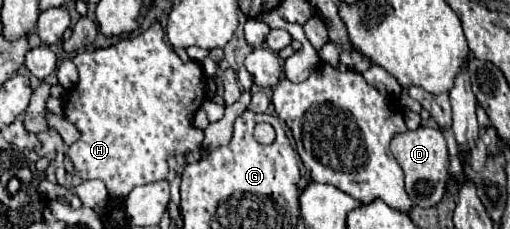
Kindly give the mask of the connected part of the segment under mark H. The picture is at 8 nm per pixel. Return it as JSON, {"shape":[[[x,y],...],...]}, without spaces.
{"shape":[[[153,24],[149,30],[145,30],[143,34],[139,36],[129,36],[121,42],[117,42],[115,46],[109,46],[109,48],[99,48],[99,50],[93,50],[93,52],[79,52],[75,54],[73,58],[77,70],[79,70],[79,82],[77,86],[67,94],[67,102],[65,102],[65,112],[67,112],[67,118],[81,130],[81,138],[69,146],[69,156],[79,172],[79,176],[83,180],[91,180],[91,178],[99,178],[107,184],[107,190],[111,196],[127,196],[135,186],[141,186],[141,184],[147,184],[147,182],[155,182],[155,180],[163,180],[167,178],[167,156],[171,154],[185,154],[185,152],[191,152],[191,150],[197,150],[203,142],[203,130],[197,130],[193,126],[193,114],[199,110],[199,106],[203,104],[205,100],[205,74],[203,74],[203,68],[201,64],[193,62],[193,60],[181,60],[173,48],[169,44],[165,44],[163,40],[163,28],[159,24]]]}

